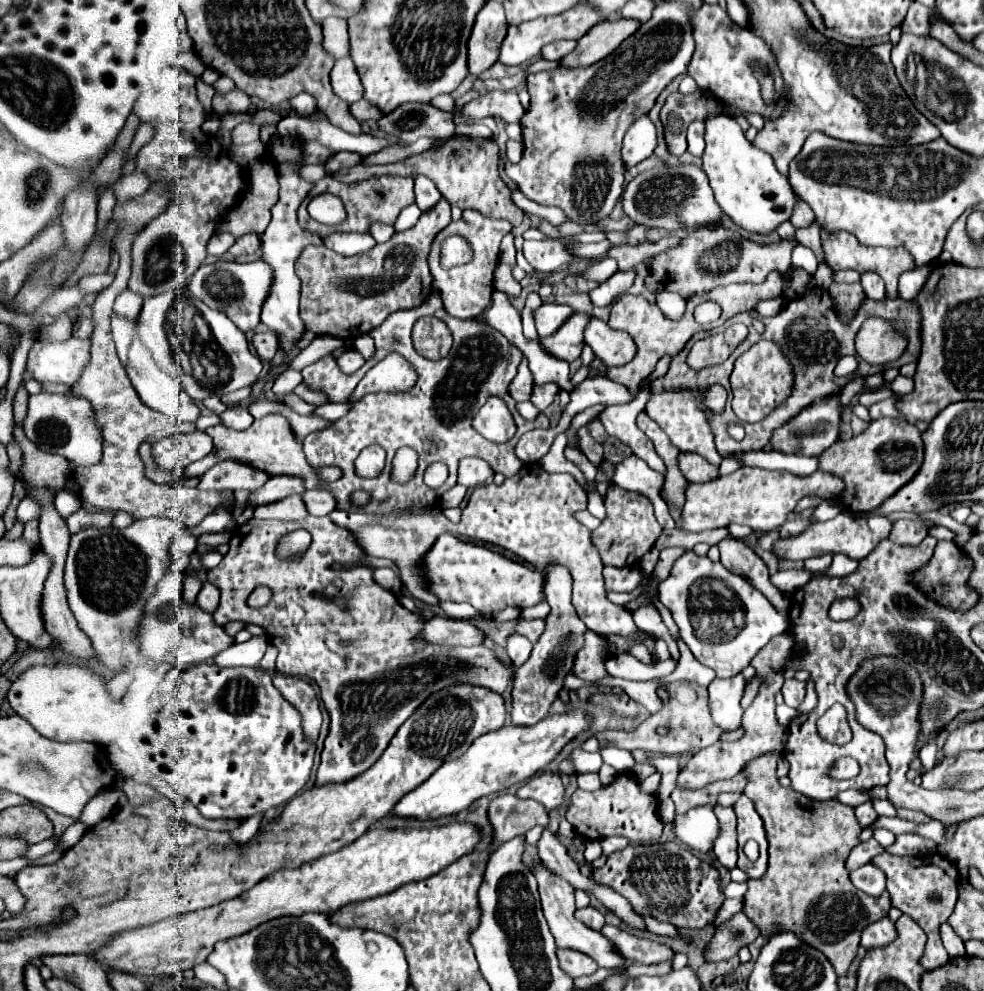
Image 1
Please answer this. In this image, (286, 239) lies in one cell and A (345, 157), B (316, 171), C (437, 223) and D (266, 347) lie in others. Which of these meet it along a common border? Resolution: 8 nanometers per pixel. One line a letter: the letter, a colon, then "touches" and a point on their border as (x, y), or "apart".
A: touches (330, 158)
B: touches (308, 165)
C: touches (300, 283)
D: touches (276, 334)

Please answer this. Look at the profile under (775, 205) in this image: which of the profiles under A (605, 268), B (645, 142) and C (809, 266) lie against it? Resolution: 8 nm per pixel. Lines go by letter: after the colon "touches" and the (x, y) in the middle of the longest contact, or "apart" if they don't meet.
A: apart
B: apart
C: apart

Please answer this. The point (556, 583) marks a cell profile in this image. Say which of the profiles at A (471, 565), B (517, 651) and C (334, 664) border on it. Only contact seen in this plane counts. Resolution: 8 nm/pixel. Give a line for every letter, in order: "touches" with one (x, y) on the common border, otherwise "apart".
A: touches (544, 588)
B: touches (528, 658)
C: touches (512, 675)

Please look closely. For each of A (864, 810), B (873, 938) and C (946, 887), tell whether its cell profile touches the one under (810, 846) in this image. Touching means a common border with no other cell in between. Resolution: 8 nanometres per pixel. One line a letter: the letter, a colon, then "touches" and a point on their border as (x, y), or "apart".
A: touches (857, 819)
B: touches (869, 924)
C: touches (890, 899)

